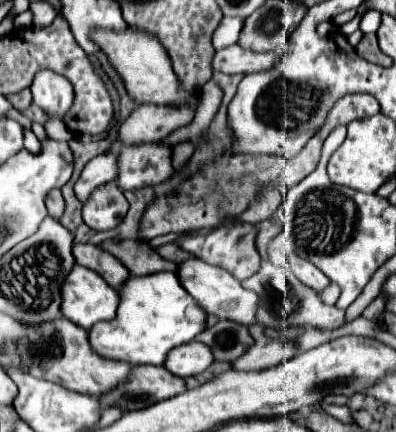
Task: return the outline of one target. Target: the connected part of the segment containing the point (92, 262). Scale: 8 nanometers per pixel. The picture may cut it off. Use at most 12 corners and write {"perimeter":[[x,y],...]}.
{"perimeter":[[73,244],[75,262],[115,290],[129,278],[115,256],[93,244]]}

